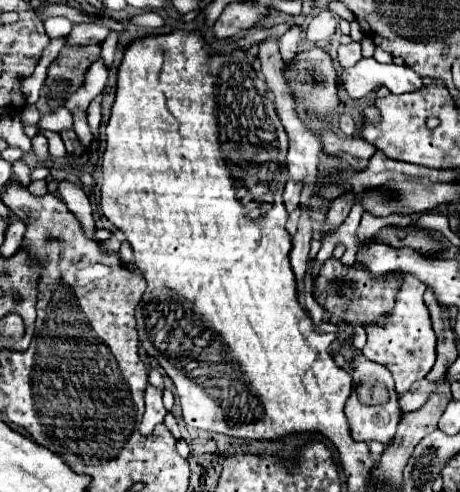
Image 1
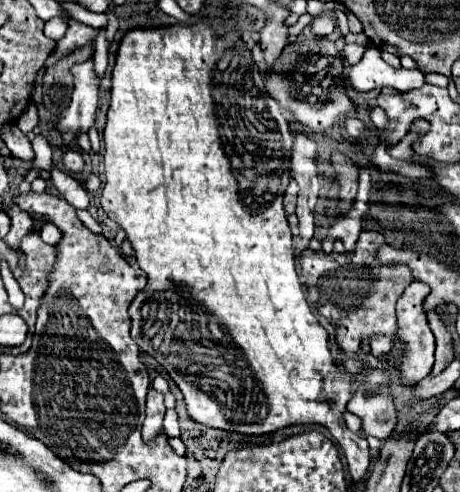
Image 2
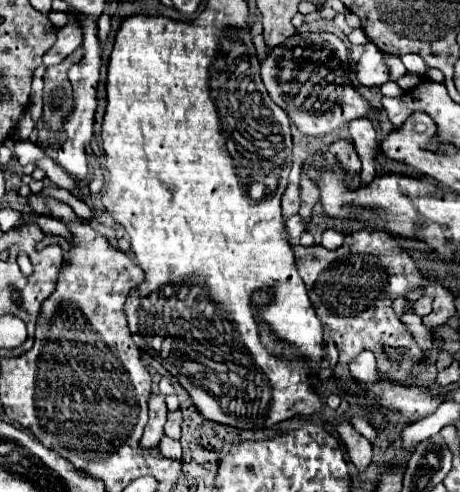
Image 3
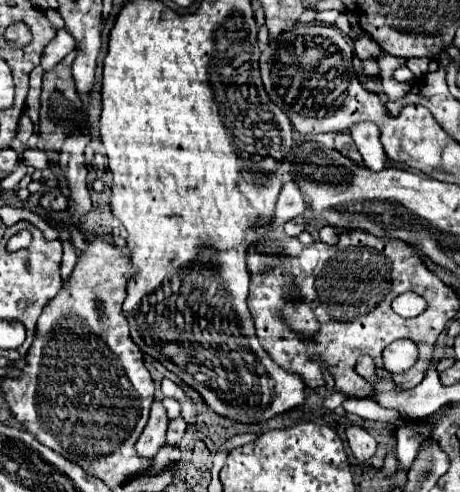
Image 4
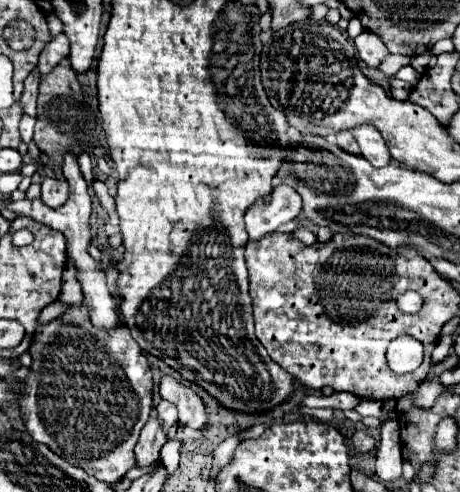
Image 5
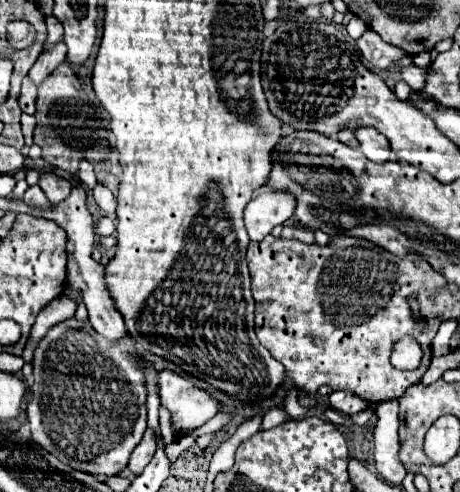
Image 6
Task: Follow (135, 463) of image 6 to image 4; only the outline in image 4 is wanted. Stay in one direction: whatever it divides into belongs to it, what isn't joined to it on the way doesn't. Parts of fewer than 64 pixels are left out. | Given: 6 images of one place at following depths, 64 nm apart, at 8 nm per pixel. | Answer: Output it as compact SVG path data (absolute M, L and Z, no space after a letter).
M154 402L150 410L150 420L140 440L136 442L136 452L142 458L154 458L160 452L160 448L166 444L166 428L168 428L166 410L160 402Z

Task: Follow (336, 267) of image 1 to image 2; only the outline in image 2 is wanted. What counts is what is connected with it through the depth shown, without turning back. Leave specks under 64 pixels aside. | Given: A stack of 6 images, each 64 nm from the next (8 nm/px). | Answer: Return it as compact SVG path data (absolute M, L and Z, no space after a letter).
M362 230L360 238L352 252L332 252L326 254L324 250L304 250L298 258L300 262L300 276L306 280L306 288L310 288L310 304L316 308L318 314L326 316L330 322L338 322L334 326L338 346L344 354L352 356L362 348L362 340L374 334L396 336L396 316L394 304L414 282L412 270L406 264L392 264L384 266L378 260L378 250L386 244L386 238L378 230Z

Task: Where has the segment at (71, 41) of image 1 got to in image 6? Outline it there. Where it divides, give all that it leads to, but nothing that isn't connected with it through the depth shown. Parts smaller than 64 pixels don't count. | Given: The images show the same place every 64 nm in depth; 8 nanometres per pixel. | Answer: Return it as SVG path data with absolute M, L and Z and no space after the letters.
M58 42L54 48L50 48L50 50L46 50L46 52L40 54L40 58L36 60L36 64L28 72L30 80L36 86L40 86L64 60L66 60L66 48L64 48L64 42Z

